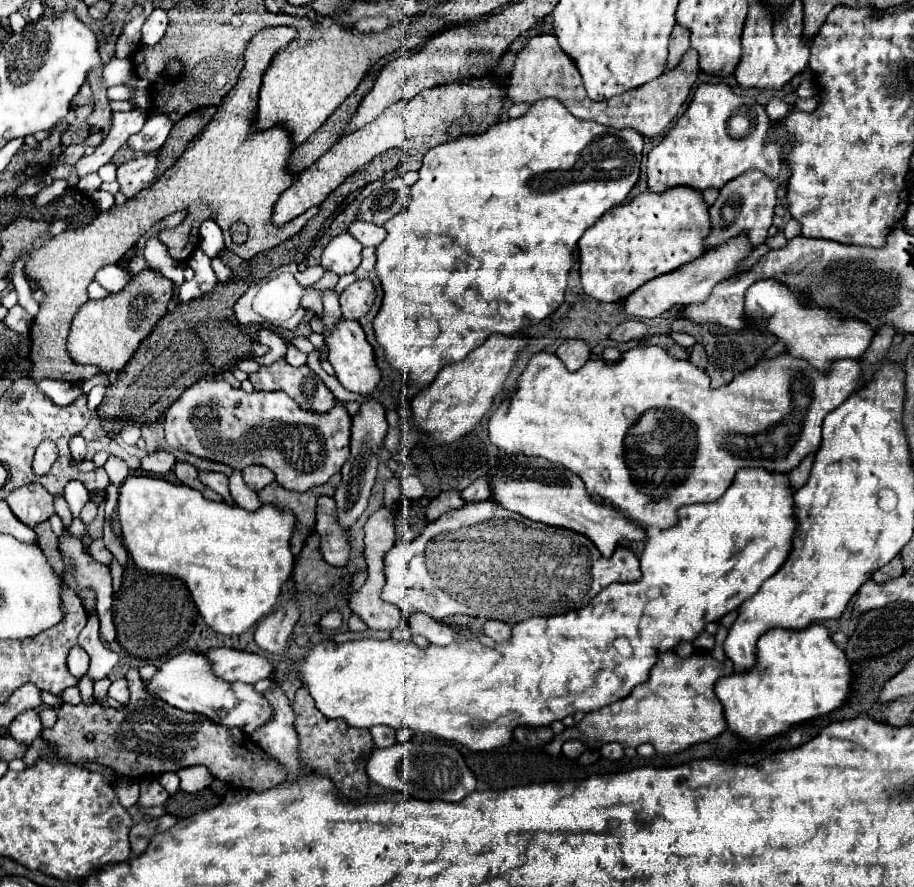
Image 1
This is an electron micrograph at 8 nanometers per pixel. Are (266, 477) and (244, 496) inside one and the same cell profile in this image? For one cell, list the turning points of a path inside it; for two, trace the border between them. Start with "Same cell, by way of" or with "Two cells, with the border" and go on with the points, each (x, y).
Two cells, with the border (240, 472), (242, 480), (245, 482), (245, 485), (253, 489), (253, 491), (258, 492)

